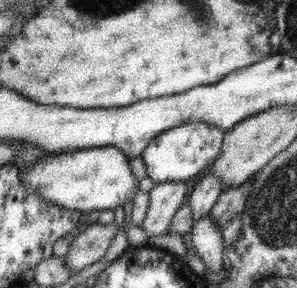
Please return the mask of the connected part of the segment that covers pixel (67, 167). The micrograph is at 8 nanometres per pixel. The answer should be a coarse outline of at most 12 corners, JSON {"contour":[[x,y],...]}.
{"contour":[[116,147],[19,167],[27,190],[68,210],[114,210],[138,179]]}

